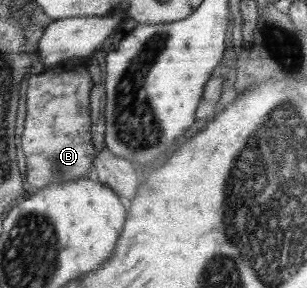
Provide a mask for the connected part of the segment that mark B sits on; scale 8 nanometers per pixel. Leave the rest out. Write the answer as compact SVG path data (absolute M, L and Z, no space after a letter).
M75 64L75 70L57 66L47 68L45 73L29 76L28 82L27 118L21 136L21 148L27 156L27 182L41 188L49 183L92 175L96 150L91 132L89 96L94 84L90 73L81 64Z

